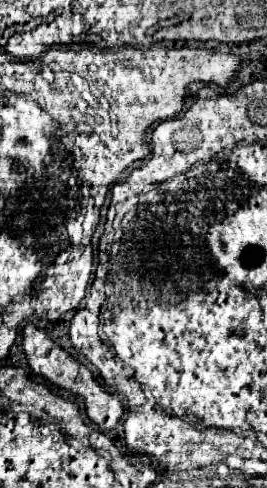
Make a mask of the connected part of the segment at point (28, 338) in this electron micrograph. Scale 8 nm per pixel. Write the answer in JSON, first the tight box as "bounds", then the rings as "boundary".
{"bounds":[22,323,124,430],"boundary":[[[28,323],[28,326],[22,329],[22,345],[26,360],[28,360],[28,364],[30,364],[30,368],[32,368],[34,374],[44,376],[54,386],[58,386],[58,388],[62,388],[66,392],[72,392],[74,396],[82,398],[84,406],[86,406],[86,416],[96,426],[100,426],[100,430],[112,430],[112,428],[116,428],[116,424],[118,424],[118,420],[122,418],[122,412],[124,412],[120,398],[116,394],[108,394],[104,388],[100,388],[100,384],[94,380],[92,372],[82,362],[78,362],[68,352],[64,352],[58,344],[54,344],[33,323]]]}

